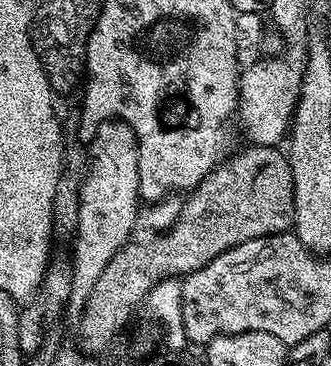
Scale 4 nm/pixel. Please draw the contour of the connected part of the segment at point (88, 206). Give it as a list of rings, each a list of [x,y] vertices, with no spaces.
[[[108,120],[100,125],[89,146],[88,157],[80,186],[78,225],[72,239],[74,251],[70,253],[70,297],[65,303],[64,321],[72,327],[79,326],[91,290],[110,258],[131,238],[130,233],[135,230],[141,202],[137,137],[128,123]]]

